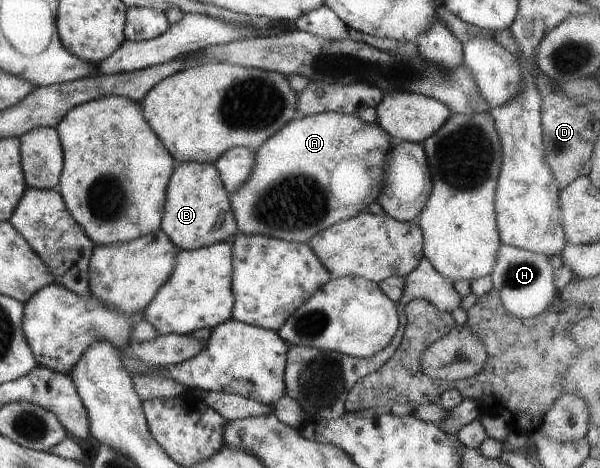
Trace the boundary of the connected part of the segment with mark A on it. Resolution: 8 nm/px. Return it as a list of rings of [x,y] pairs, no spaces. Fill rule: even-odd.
[[[323,112],[293,118],[259,147],[249,179],[229,194],[239,231],[291,242],[308,242],[330,225],[359,215],[367,204],[343,205],[330,188],[332,171],[347,156],[359,157],[367,163],[370,175],[375,179],[367,200],[371,205],[376,196],[381,195],[385,155],[391,147],[391,137],[379,123],[366,122],[356,114]]]

